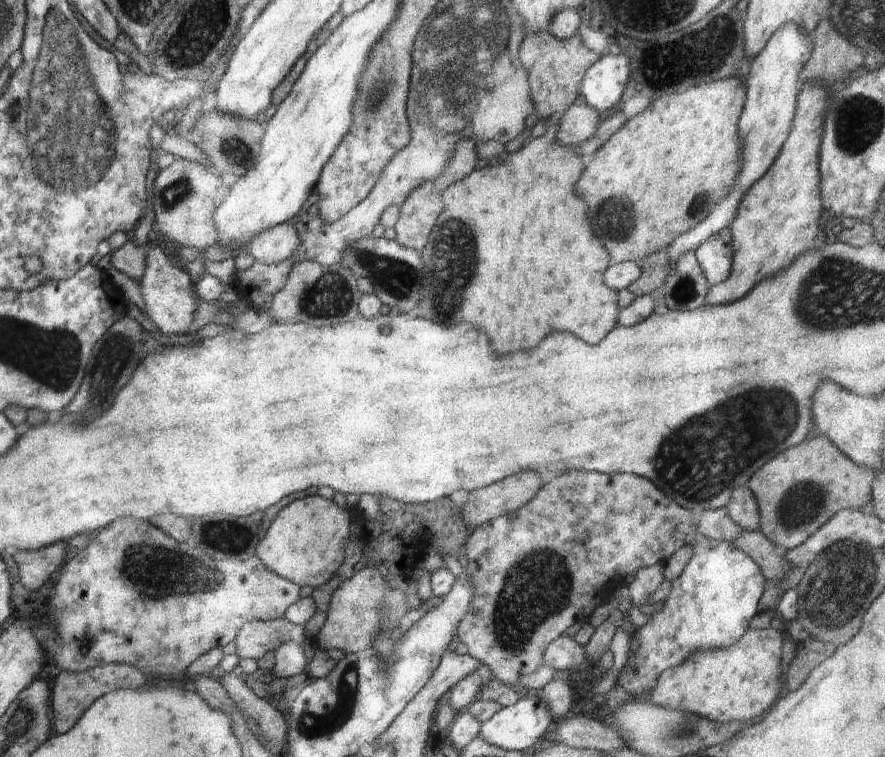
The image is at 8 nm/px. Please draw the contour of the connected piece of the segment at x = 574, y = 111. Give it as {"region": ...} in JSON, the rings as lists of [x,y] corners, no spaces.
{"region":[[[586,104],[572,105],[564,111],[559,124],[557,141],[561,145],[572,145],[579,148],[599,127],[600,112]]]}

